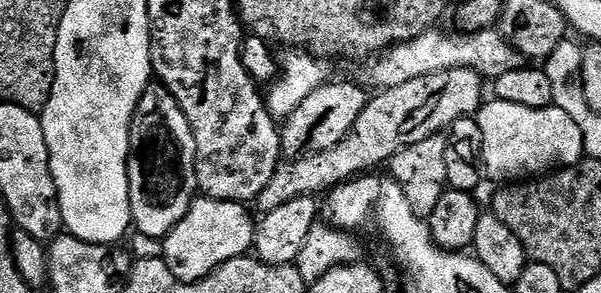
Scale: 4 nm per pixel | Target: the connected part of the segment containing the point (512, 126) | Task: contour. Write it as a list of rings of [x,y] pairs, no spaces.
[[[492,99],[479,110],[478,120],[482,127],[484,173],[500,181],[496,183],[536,179],[565,165],[576,165],[585,156],[584,132],[561,109],[531,109]]]

